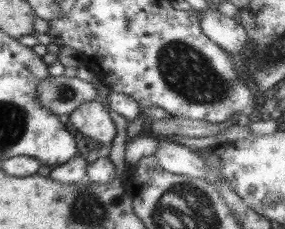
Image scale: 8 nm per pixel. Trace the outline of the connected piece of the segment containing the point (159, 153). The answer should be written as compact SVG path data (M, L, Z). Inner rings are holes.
M159 138L157 146L158 149L153 156L158 160L162 169L176 175L207 179L209 167L198 152L168 138Z

